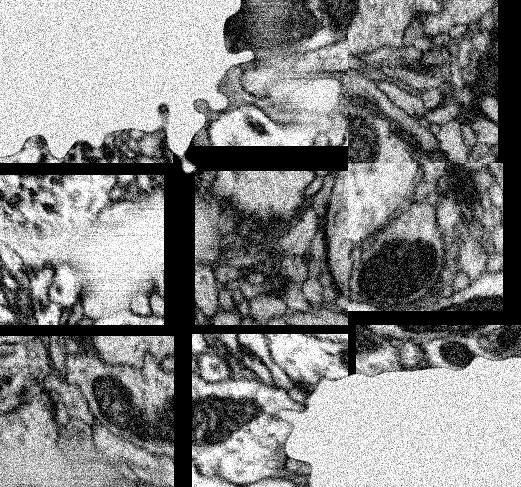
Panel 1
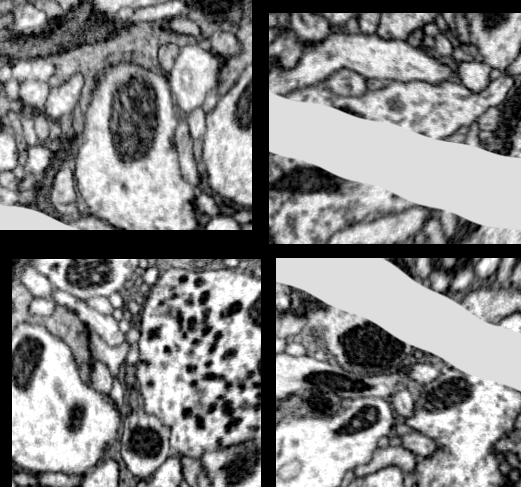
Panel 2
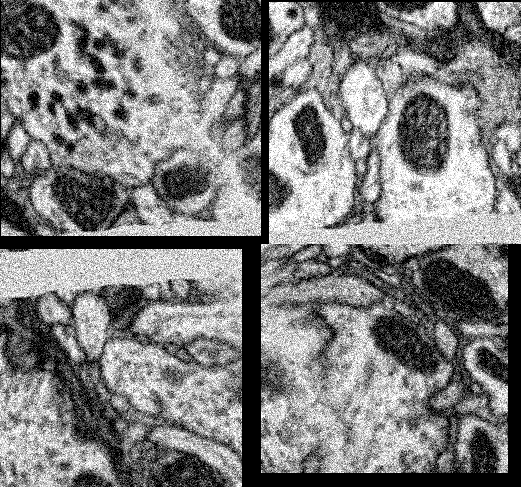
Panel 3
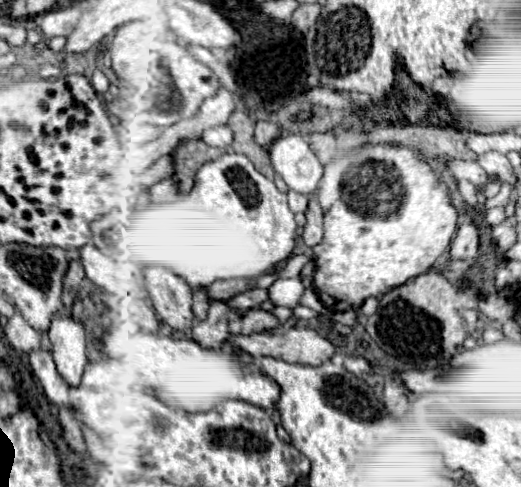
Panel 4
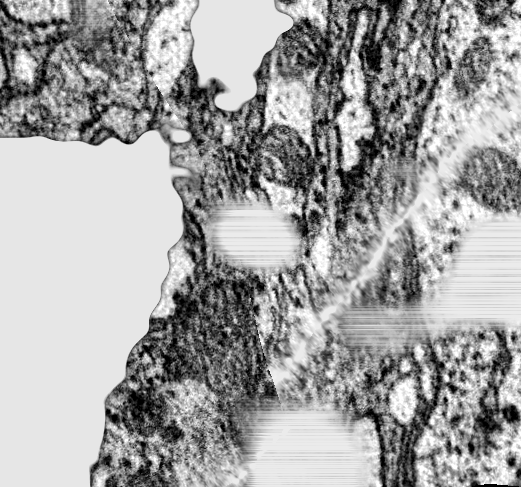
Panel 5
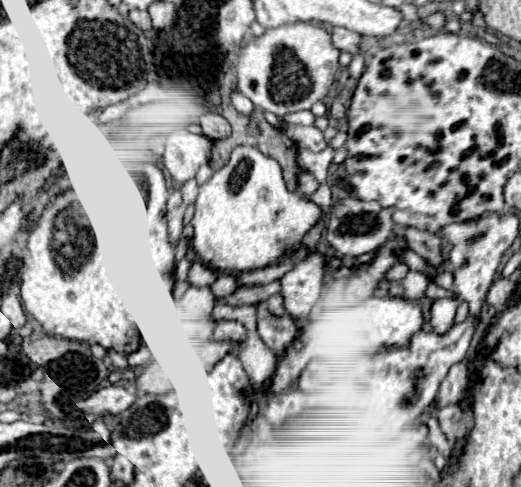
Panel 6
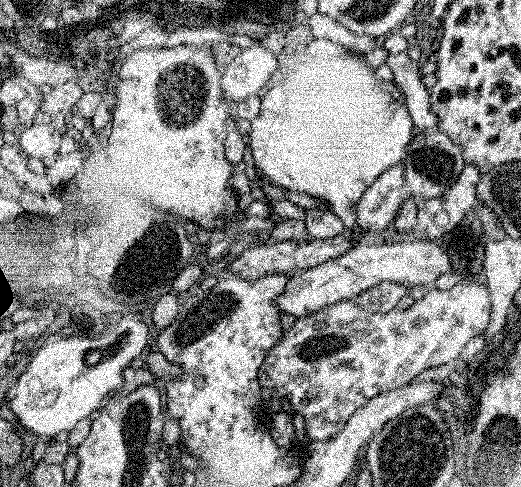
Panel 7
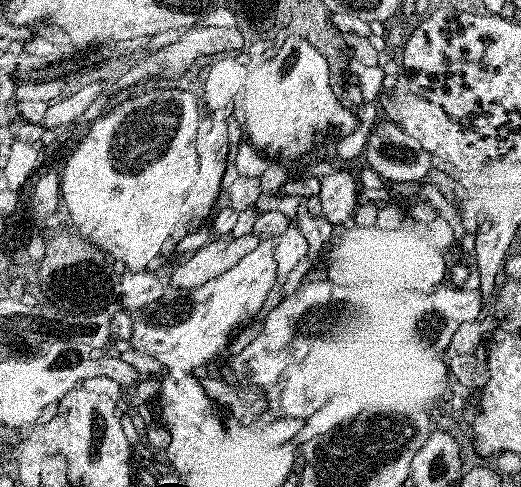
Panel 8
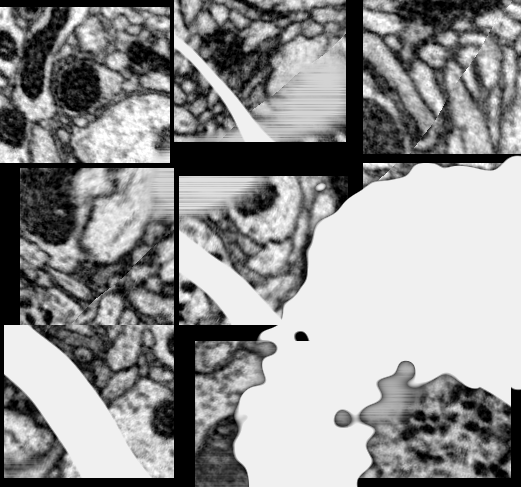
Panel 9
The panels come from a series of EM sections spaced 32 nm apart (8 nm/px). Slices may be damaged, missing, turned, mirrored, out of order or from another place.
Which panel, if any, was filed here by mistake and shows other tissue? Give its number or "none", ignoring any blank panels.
5

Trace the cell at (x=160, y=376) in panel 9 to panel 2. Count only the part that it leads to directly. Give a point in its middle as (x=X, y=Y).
(x=403, y=402)

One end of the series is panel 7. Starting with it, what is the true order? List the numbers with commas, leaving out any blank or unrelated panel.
7, 3, 4, 2, 6, 8, 1, 9

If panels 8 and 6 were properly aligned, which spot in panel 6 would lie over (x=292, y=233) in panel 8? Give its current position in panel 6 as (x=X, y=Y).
(x=255, y=343)

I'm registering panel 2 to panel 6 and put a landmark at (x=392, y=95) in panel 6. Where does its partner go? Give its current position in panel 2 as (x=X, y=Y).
(x=176, y=311)

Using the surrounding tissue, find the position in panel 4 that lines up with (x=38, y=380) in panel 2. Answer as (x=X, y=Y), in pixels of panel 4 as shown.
(x=234, y=200)

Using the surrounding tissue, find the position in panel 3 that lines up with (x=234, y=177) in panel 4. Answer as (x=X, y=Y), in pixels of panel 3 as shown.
(x=302, y=123)

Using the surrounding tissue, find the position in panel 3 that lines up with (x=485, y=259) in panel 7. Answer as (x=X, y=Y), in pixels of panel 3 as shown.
(x=106, y=315)

